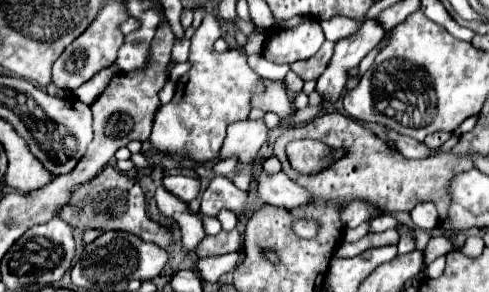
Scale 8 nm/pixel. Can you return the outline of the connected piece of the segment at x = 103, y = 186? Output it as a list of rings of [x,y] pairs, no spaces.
[[[106,166],[90,182],[78,186],[78,190],[74,190],[74,194],[70,194],[70,202],[58,212],[58,218],[62,218],[66,224],[70,224],[76,230],[94,228],[100,232],[124,230],[130,234],[138,234],[142,240],[154,242],[162,248],[168,248],[170,240],[172,240],[170,230],[152,222],[144,214],[144,194],[142,194],[142,188],[138,186],[138,182],[134,178],[118,172],[112,166]]]

